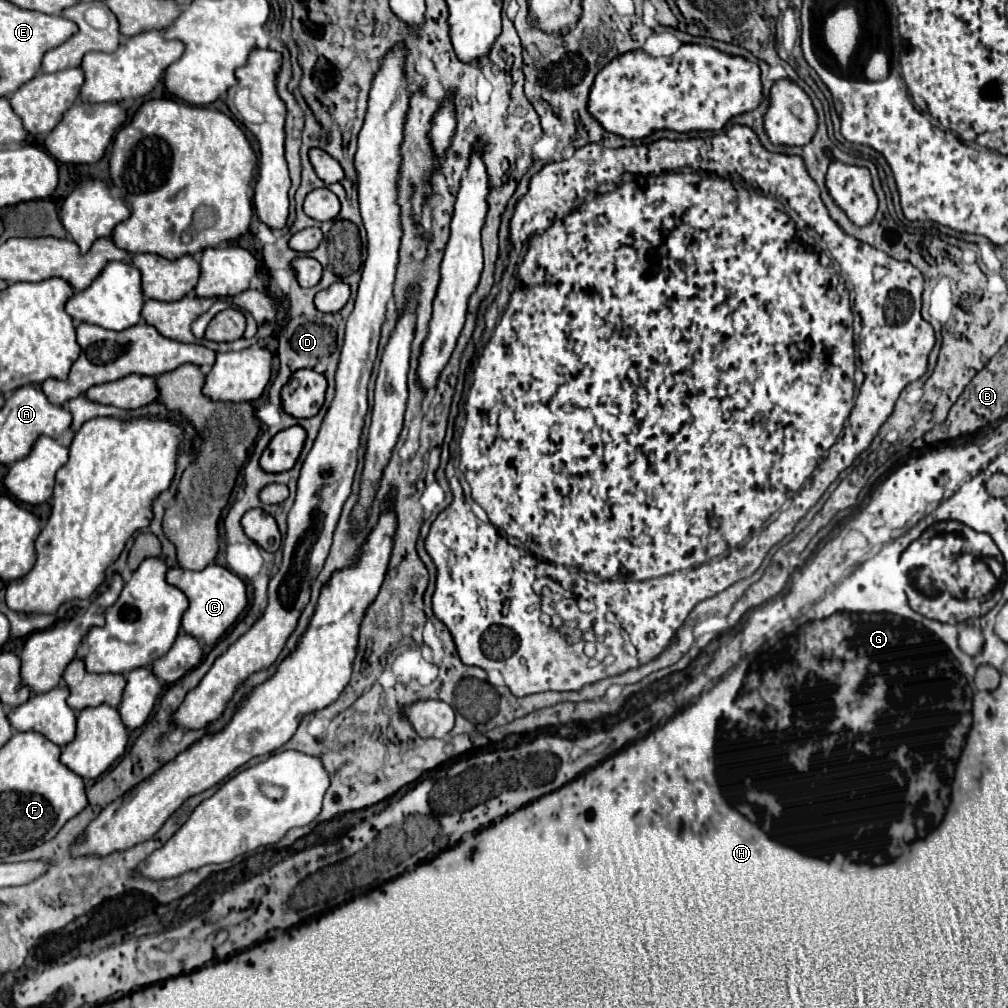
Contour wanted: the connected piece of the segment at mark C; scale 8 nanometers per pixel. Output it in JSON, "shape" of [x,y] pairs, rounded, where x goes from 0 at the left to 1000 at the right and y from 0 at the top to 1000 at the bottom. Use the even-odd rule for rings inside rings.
{"shape":[[[208,560],[198,567],[190,567],[183,563],[169,563],[165,567],[165,577],[179,583],[188,595],[188,601],[181,611],[183,627],[192,631],[194,635],[202,635],[206,641],[212,641],[218,635],[218,631],[236,615],[238,607],[246,599],[242,577],[232,567],[216,560]]]}

